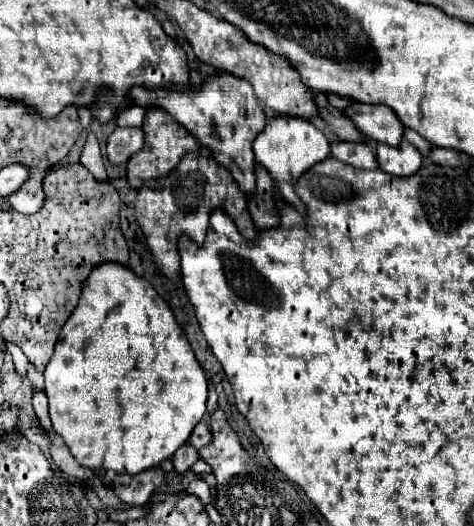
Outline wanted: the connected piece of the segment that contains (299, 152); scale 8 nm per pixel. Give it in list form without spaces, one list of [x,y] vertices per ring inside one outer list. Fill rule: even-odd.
[[[276,116],[256,136],[256,140],[254,140],[254,154],[256,154],[256,162],[270,172],[270,176],[272,176],[274,184],[278,186],[282,198],[292,208],[296,208],[296,212],[300,212],[302,216],[306,216],[306,206],[298,198],[298,194],[294,190],[294,184],[314,164],[318,164],[318,162],[322,162],[322,160],[326,160],[330,156],[330,142],[328,142],[328,138],[310,120],[290,118],[290,116]]]

